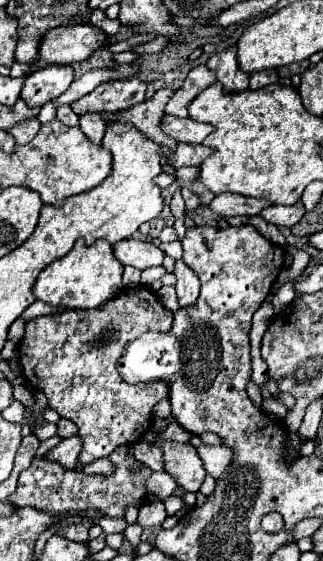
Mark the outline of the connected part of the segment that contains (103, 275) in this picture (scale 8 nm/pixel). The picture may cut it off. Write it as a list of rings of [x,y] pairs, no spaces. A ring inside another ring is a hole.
[[[96,240],[92,246],[84,246],[78,242],[70,254],[60,260],[54,260],[46,266],[36,284],[34,296],[50,306],[64,306],[64,308],[98,308],[102,302],[114,298],[124,290],[122,286],[122,264],[116,262],[112,244],[108,240]]]

